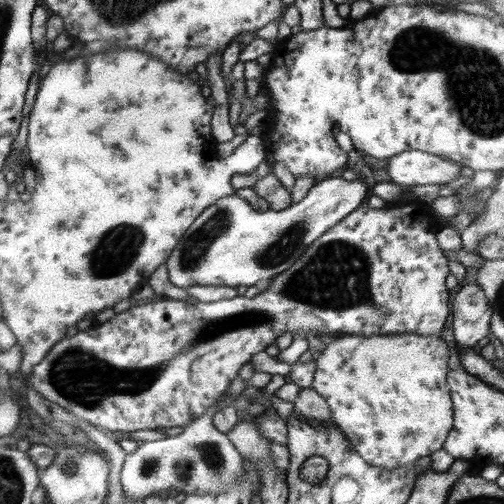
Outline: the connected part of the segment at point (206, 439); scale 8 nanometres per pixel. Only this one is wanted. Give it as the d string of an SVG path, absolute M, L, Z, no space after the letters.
M234 378L230 385L226 387L224 394L217 399L217 402L208 408L203 415L195 418L190 424L184 427L182 433L176 436L168 436L161 440L140 442L138 448L127 454L124 464L119 475L119 482L124 490L124 496L128 500L144 500L146 496L158 494L158 492L166 492L170 488L184 492L185 494L206 494L206 493L222 493L228 489L232 489L239 478L243 476L242 454L234 448L234 444L228 440L226 433L220 432L213 424L214 414L221 410L225 405L233 405L235 399L242 395L247 388L246 382L242 378Z

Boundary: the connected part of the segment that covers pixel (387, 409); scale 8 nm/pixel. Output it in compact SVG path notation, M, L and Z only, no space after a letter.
M386 334L385 336L336 336L330 344L322 350L322 354L316 360L316 372L314 382L310 388L316 390L319 396L327 403L332 420L346 434L352 447L368 464L378 466L386 471L409 465L418 459L429 456L443 448L448 432L453 427L454 416L451 404L450 390L447 384L447 373L449 372L448 361L450 360L449 349L443 337L421 336L420 334Z

